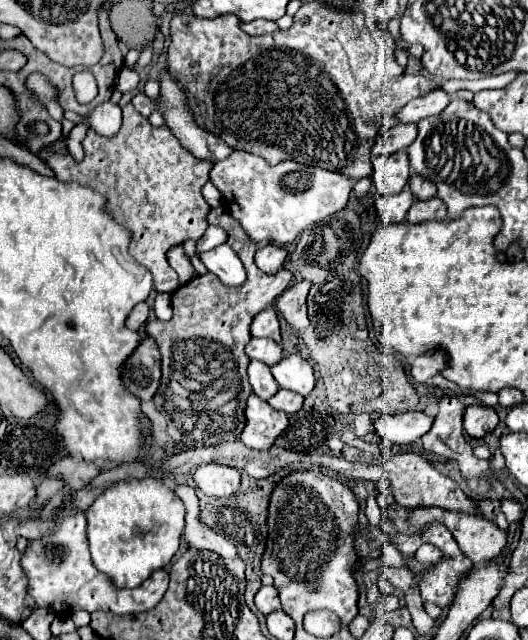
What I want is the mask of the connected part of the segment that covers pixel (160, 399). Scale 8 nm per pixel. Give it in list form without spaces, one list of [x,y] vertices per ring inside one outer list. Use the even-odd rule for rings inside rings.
[[[226,206],[210,210],[208,224],[214,224],[210,216],[224,216],[226,222],[232,220],[232,224],[220,226],[230,236],[228,244],[238,250],[246,268],[246,284],[226,288],[226,284],[210,272],[196,276],[172,294],[172,320],[158,324],[158,318],[150,318],[146,324],[148,336],[154,336],[156,344],[160,340],[162,354],[162,382],[154,396],[154,404],[158,412],[168,418],[168,434],[174,442],[184,446],[214,446],[240,438],[240,430],[246,424],[246,400],[254,394],[246,374],[250,358],[244,354],[244,346],[252,338],[252,318],[272,306],[294,280],[294,274],[286,268],[270,276],[254,264],[256,242],[242,232],[242,224],[226,212]],[[214,352],[218,352],[218,356],[214,356]]]

